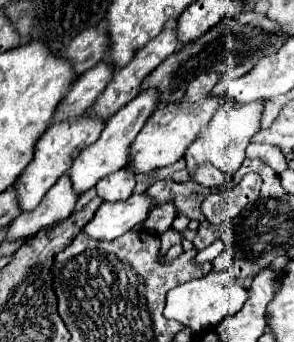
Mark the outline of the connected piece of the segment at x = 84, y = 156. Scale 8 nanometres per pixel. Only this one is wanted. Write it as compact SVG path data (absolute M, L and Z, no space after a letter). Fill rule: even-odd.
M148 88L142 94L138 94L130 104L126 104L124 108L120 108L106 122L106 128L102 130L100 138L78 154L78 158L74 160L74 164L70 168L70 178L72 178L72 184L74 184L74 188L76 188L78 194L84 194L100 178L104 178L106 174L112 174L112 172L116 172L116 170L120 170L120 168L124 168L128 164L128 148L132 146L132 140L136 138L136 134L140 132L140 128L146 124L146 120L156 110L158 96L160 96L158 88Z

